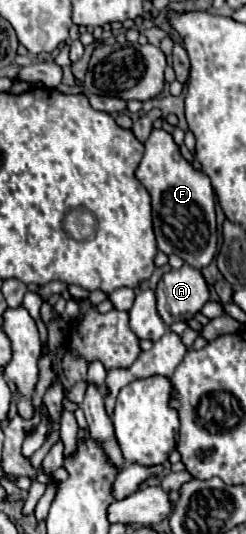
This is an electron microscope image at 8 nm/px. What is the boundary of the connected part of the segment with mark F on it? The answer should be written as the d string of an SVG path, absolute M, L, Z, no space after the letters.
M154 129L144 143L146 151L136 169L136 179L146 187L152 197L154 235L158 249L166 255L178 255L186 265L202 271L216 255L216 201L210 179L196 171L182 155L172 135L164 129Z

